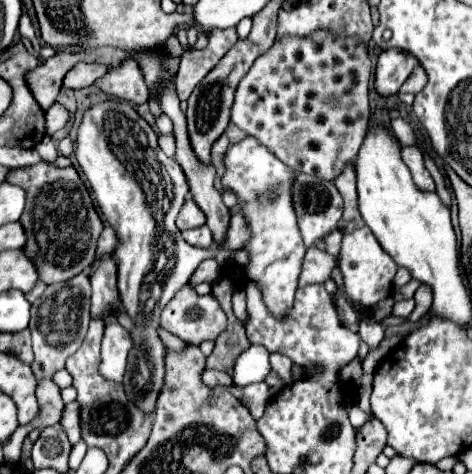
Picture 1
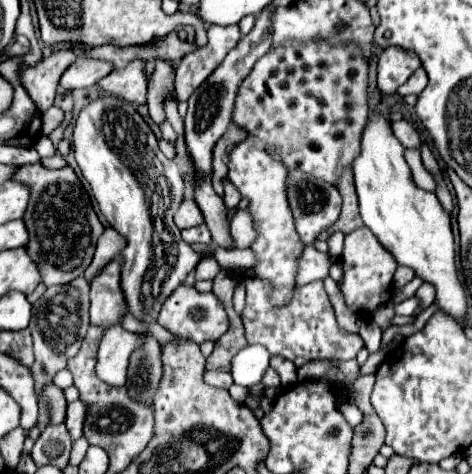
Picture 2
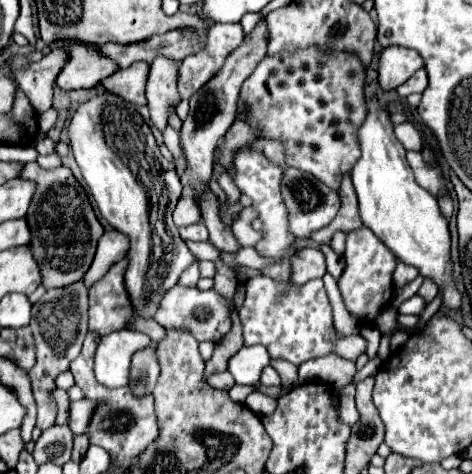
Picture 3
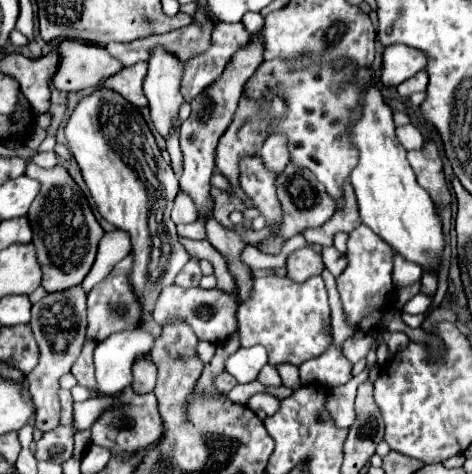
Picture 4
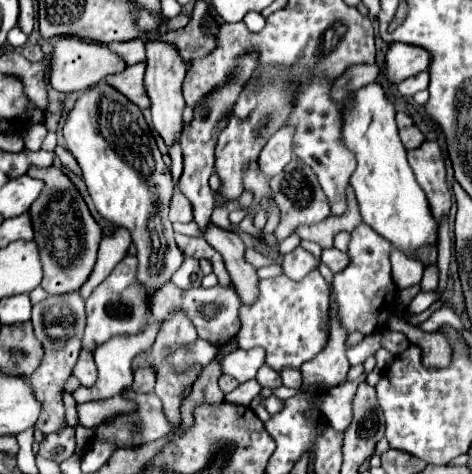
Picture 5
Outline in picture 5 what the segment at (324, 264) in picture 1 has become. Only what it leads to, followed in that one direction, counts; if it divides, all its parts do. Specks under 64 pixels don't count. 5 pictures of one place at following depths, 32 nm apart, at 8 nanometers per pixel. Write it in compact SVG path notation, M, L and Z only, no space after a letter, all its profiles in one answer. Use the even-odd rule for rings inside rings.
M294 248L292 252L282 256L282 270L292 280L302 280L310 270L316 268L316 260L310 252L302 248Z

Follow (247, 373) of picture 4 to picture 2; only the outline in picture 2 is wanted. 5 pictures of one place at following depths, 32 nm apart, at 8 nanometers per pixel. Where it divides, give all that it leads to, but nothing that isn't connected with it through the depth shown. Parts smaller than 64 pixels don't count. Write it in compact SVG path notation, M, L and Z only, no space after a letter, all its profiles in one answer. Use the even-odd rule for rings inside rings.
M246 346L232 358L232 378L240 386L254 386L262 380L270 362L264 346Z

